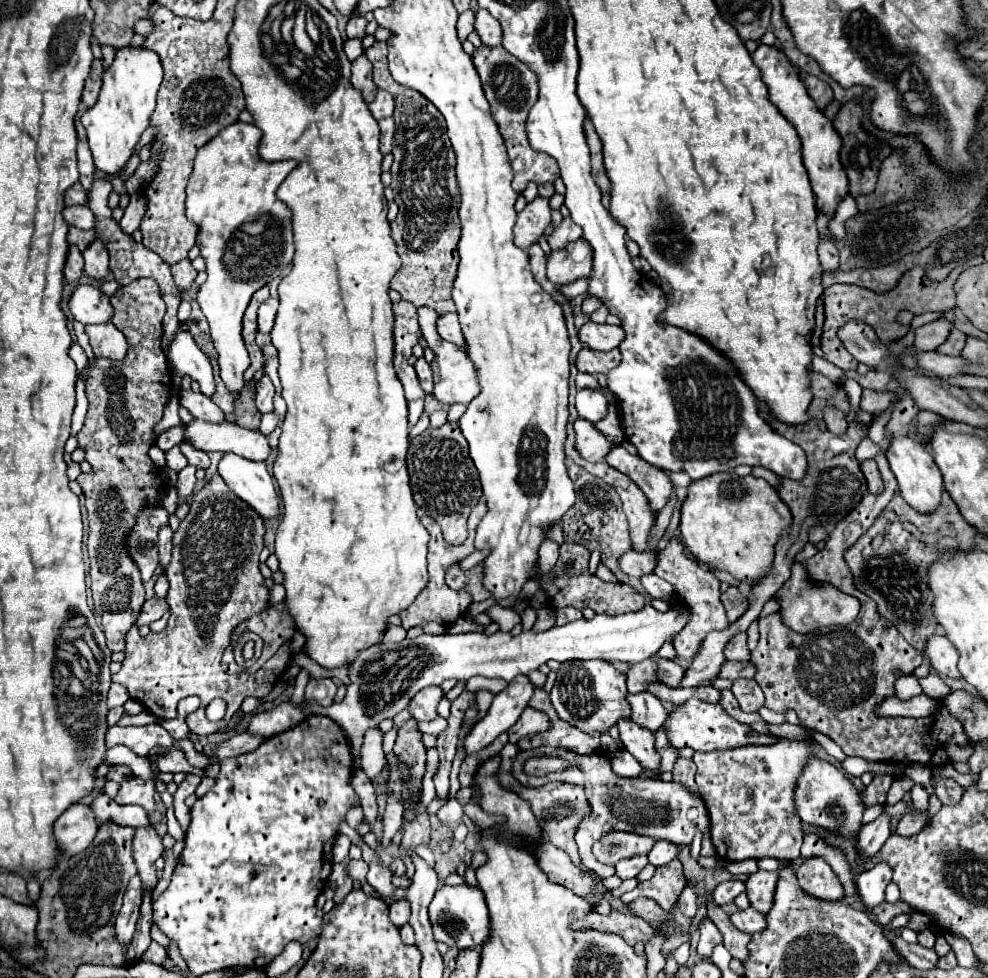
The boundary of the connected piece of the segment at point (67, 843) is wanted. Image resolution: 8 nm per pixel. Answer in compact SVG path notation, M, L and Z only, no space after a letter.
M75 803L73 807L69 807L53 823L53 835L57 841L59 857L71 857L85 851L97 833L97 825L99 821L95 819L89 805Z

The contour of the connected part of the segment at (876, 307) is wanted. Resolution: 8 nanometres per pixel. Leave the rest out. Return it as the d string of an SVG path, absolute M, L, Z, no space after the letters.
M963 265L963 269L955 269L953 273L949 273L949 277L945 281L929 281L925 277L923 269L913 267L899 279L897 287L887 293L875 293L875 291L859 287L859 285L831 285L829 289L823 291L823 295L819 297L819 303L817 303L817 315L815 315L817 327L813 331L813 353L831 361L833 365L837 365L841 369L855 369L857 361L849 355L849 351L837 337L837 331L841 325L845 325L851 319L873 323L873 329L877 331L879 339L885 345L889 345L893 339L907 335L907 327L897 325L897 321L895 321L895 317L901 309L917 309L917 313L923 313L923 311L927 311L927 303L929 303L929 309L933 309L933 311L943 311L943 309L955 307L953 285L955 285L959 273L965 271L967 267L969 265Z

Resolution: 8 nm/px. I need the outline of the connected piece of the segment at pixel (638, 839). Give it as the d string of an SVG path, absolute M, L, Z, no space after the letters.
M609 831L609 833L605 833L605 837L615 837L617 849L611 848L611 856L609 856L610 853L606 853L601 842L597 841L593 845L593 854L601 863L613 866L620 859L629 859L635 855L647 855L655 843L655 839L625 833L625 831Z

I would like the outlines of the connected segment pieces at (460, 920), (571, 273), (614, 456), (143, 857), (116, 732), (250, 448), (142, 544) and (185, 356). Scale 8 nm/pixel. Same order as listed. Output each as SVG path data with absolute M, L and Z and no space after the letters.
M467 883L443 885L435 893L435 897L429 905L429 919L433 925L435 939L441 943L447 943L449 947L475 949L475 947L481 947L483 941L489 937L489 913L487 913L483 891L479 887L471 887Z
M581 237L579 241L567 243L559 251L551 251L547 259L547 277L557 283L565 285L579 277L587 277L593 269L593 249Z
M621 445L611 449L611 453L605 457L609 465L613 465L617 471L625 473L635 485L645 493L649 499L649 507L653 513L659 513L671 499L673 493L673 481L665 471L661 471L655 465L649 465L637 455L631 455Z
M153 827L149 829L137 829L135 839L133 839L133 859L143 883L143 893L149 893L157 885L157 875L155 875L155 861L163 853L163 843L161 837L155 833Z
M159 723L145 725L145 727L117 727L115 725L115 727L107 729L105 745L107 745L107 749L111 749L115 745L125 745L131 751L135 751L137 755L145 757L157 745L159 747L171 747L173 739Z
M193 421L185 429L185 441L193 443L203 451L221 451L235 453L251 461L265 461L269 457L269 441L263 433L255 429L239 427L237 423L205 423Z
M163 507L149 509L149 513L141 513L137 523L139 525L135 525L127 545L129 545L129 555L133 557L133 561L141 571L141 579L147 581L159 563L157 531L169 523L169 513Z
M177 329L167 345L167 359L173 365L173 379L179 385L185 375L201 385L203 395L213 395L213 369L207 355L197 347L193 335L185 329Z

